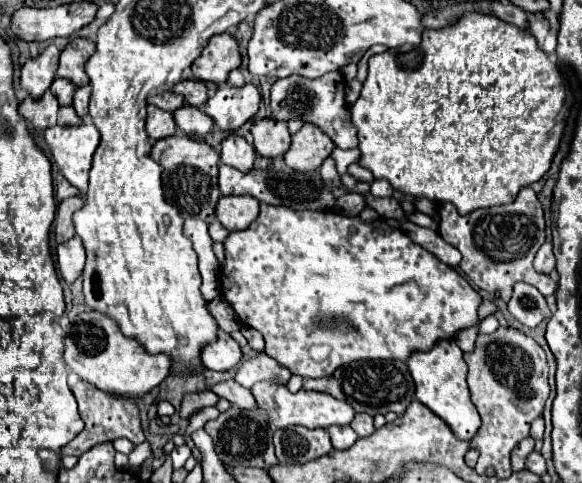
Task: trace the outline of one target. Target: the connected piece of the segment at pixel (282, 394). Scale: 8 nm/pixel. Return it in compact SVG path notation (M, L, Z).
M255 383L251 387L251 393L257 401L257 407L261 411L265 411L269 415L269 423L285 429L289 425L301 425L307 429L315 429L315 427L331 427L331 425L349 425L351 419L355 417L355 411L349 403L335 399L327 393L313 393L313 391L305 391L301 389L299 393L291 393L287 387L283 385L275 385L275 383Z

